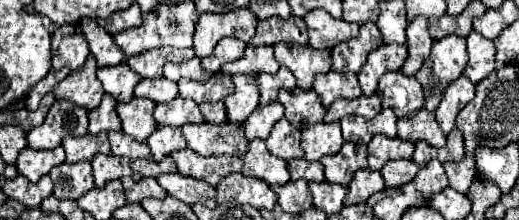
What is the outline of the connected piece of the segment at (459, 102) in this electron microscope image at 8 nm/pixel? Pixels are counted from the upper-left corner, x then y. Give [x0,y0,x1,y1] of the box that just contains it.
[436,75,476,133]

